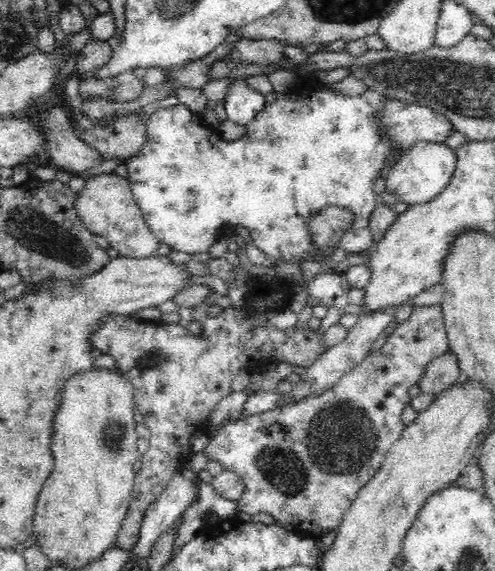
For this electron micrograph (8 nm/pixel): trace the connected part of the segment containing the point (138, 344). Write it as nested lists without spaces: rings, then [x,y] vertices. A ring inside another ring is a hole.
[[[256,279],[250,281],[250,288],[249,292],[246,294],[246,299],[243,301],[243,305],[239,308],[235,308],[233,304],[233,298],[231,296],[221,296],[219,293],[212,291],[212,294],[205,298],[202,301],[202,304],[196,305],[193,310],[193,318],[196,319],[200,323],[201,333],[199,335],[192,335],[190,330],[187,330],[185,326],[181,324],[167,324],[164,322],[154,323],[154,322],[143,322],[139,320],[135,320],[131,318],[131,316],[121,316],[121,315],[111,315],[107,317],[107,319],[103,319],[101,321],[101,325],[99,325],[99,329],[97,331],[93,331],[93,336],[91,337],[91,344],[92,347],[95,348],[96,354],[102,353],[107,354],[114,358],[116,361],[116,367],[118,371],[128,379],[134,387],[134,405],[139,409],[144,417],[144,424],[150,429],[150,446],[148,450],[141,456],[142,466],[140,470],[136,473],[135,479],[135,486],[132,492],[132,498],[130,503],[129,511],[123,520],[123,525],[119,530],[119,535],[117,537],[116,545],[119,546],[121,549],[124,549],[128,554],[135,549],[135,545],[139,543],[139,529],[141,529],[141,523],[143,523],[143,517],[145,515],[145,511],[147,511],[147,507],[151,505],[161,493],[164,492],[166,486],[170,483],[172,477],[175,475],[175,472],[178,471],[179,467],[184,466],[184,462],[186,459],[191,455],[191,448],[190,448],[190,441],[195,433],[199,431],[204,431],[204,423],[207,417],[209,417],[210,411],[214,410],[217,407],[217,403],[223,399],[223,397],[227,397],[230,393],[232,393],[232,383],[234,380],[235,375],[241,371],[241,369],[247,369],[251,374],[254,372],[258,372],[259,370],[259,363],[261,361],[270,361],[270,363],[275,363],[275,365],[279,363],[290,363],[291,365],[301,365],[301,367],[309,367],[313,365],[313,362],[316,359],[326,353],[330,348],[325,345],[325,340],[328,338],[326,333],[321,335],[321,333],[315,332],[315,330],[311,330],[308,325],[303,326],[302,328],[296,328],[295,326],[291,326],[285,329],[275,328],[275,326],[265,326],[263,324],[257,324],[255,322],[255,317],[261,317],[263,313],[267,313],[267,311],[283,311],[288,307],[288,296],[289,289],[297,289],[297,287],[290,288],[289,286],[283,285],[278,281],[271,281],[271,279]],[[211,306],[221,306],[221,313],[217,315],[217,317],[211,317],[209,315],[208,309]]]

